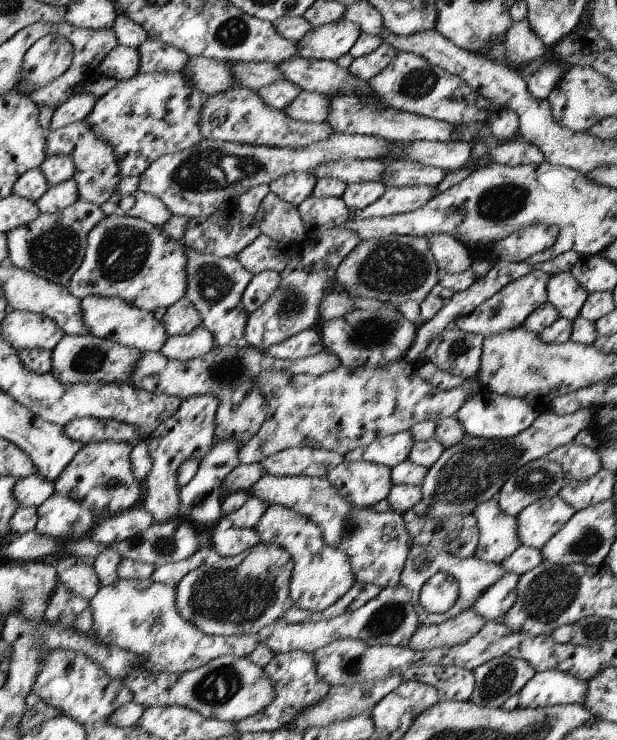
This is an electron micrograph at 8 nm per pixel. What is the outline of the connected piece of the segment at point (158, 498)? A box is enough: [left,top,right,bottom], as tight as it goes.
[141,395,218,523]

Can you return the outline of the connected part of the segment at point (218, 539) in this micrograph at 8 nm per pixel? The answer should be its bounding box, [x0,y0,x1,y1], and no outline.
[209,527,260,557]

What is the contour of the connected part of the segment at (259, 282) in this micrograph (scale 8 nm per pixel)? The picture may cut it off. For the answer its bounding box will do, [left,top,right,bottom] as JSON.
[241,271,280,314]

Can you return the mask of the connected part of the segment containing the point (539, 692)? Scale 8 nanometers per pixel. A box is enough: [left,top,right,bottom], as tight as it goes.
[518,670,586,708]

